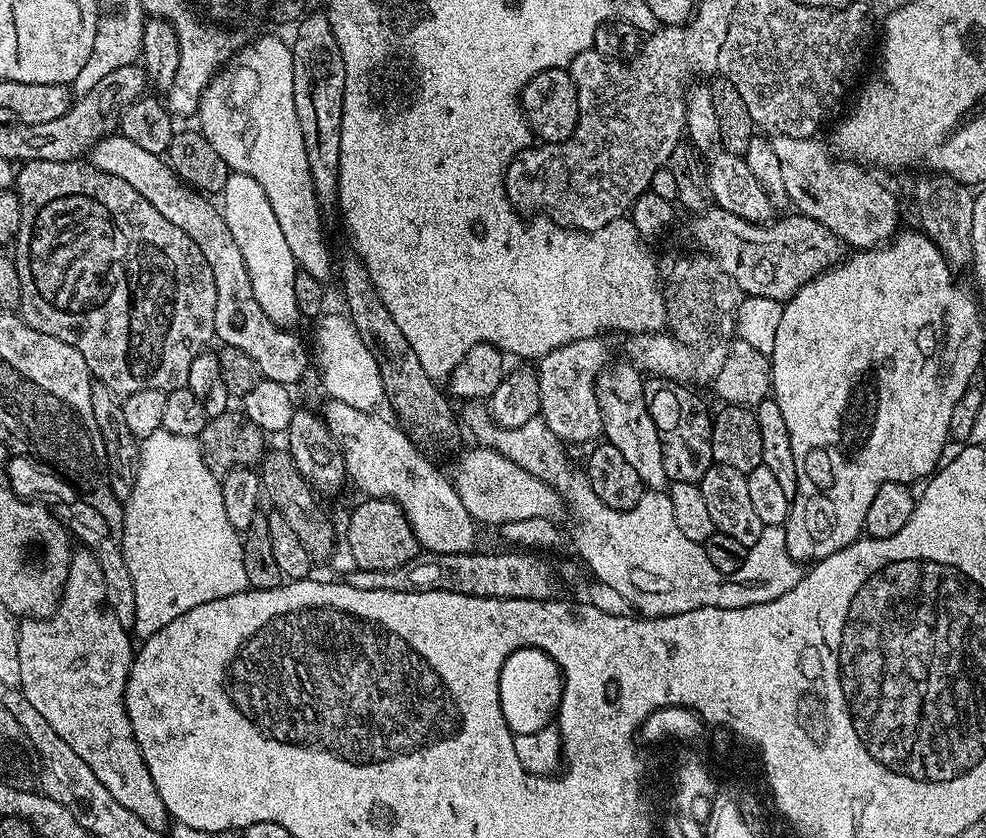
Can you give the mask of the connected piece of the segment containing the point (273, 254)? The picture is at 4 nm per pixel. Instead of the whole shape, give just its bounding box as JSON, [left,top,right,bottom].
[220,172,302,329]

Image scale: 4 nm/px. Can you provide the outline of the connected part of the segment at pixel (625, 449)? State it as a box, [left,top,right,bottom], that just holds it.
[596,367,670,490]

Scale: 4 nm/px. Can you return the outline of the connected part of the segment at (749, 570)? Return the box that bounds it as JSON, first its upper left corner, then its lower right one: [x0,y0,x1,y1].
[696,527,804,608]

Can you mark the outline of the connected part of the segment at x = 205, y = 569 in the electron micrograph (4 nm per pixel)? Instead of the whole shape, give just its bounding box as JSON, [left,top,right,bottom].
[122,428,248,638]

